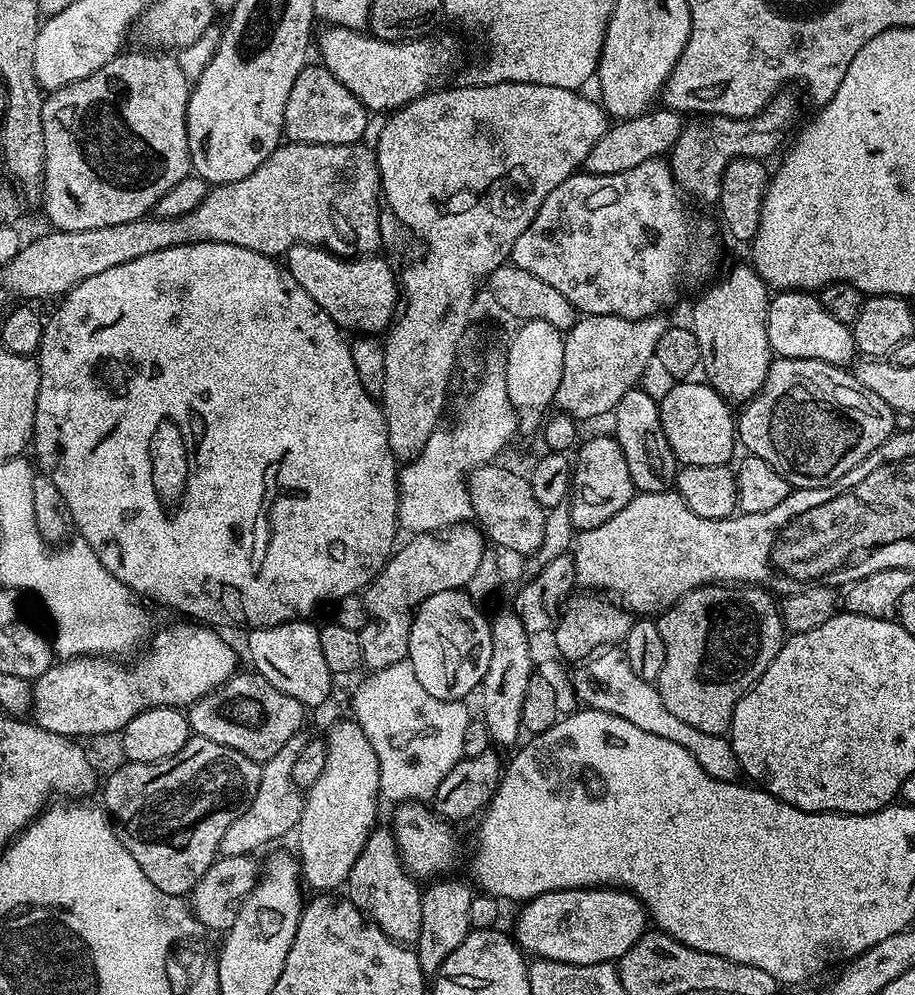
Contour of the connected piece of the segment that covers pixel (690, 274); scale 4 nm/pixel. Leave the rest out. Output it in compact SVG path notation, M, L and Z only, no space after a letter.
M667 159L647 160L642 162L642 166L634 166L634 170L626 170L622 174L613 176L590 176L587 174L577 174L566 178L562 186L550 190L546 194L546 202L534 214L534 222L522 230L518 237L518 242L514 242L510 260L517 268L526 270L526 274L534 274L534 278L542 278L542 282L554 286L572 305L576 307L577 313L590 316L601 316L610 314L611 316L621 316L627 320L641 320L647 316L654 316L663 313L664 308L668 308L676 300L676 295L680 292L680 287L687 280L708 280L713 279L712 271L716 268L716 263L720 260L720 248L716 245L716 228L704 216L688 217L688 212L684 209L685 197L679 188L676 187L676 179L672 176L672 166Z

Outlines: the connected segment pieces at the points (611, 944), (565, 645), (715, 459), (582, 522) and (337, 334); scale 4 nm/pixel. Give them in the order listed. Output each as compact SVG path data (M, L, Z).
M575 888L547 892L527 901L516 916L514 939L529 957L567 964L607 964L619 961L621 956L644 935L650 917L640 900L623 888Z
M584 590L579 594L581 596L572 594L568 597L554 629L557 650L571 662L580 662L603 649L623 645L634 619L629 609L607 595L592 590Z
M676 382L673 388L663 397L659 397L662 430L666 430L666 442L670 442L670 450L677 461L684 466L718 466L731 461L732 451L738 448L738 420L731 412L729 401L719 396L707 382L692 384L693 382Z
M615 435L592 436L583 444L584 441L574 456L572 491L567 501L572 527L580 532L610 522L634 495L630 470L626 470L626 454L622 454L622 446L618 446Z
M202 242L201 244L183 244L166 250L158 250L154 254L142 254L142 258L134 258L134 262L122 262L122 266L113 266L102 274L94 274L94 278L86 278L86 282L78 282L70 291L65 292L56 313L47 317L42 342L38 353L40 365L40 389L38 390L38 402L34 414L34 430L32 431L32 444L36 448L35 463L41 464L43 475L53 480L58 490L65 496L66 505L70 508L72 522L79 539L85 540L98 554L98 562L110 570L118 582L122 582L131 588L137 596L145 601L157 600L176 612L181 612L181 617L191 618L205 626L215 626L217 629L244 628L269 628L285 624L291 620L307 620L315 617L315 612L323 604L332 604L335 600L344 600L347 596L359 593L371 584L375 576L384 569L384 563L392 555L397 547L396 532L398 533L398 521L400 519L400 482L398 479L398 461L390 448L390 434L388 423L384 417L383 407L364 389L362 382L358 382L358 370L354 370L354 358L352 357L352 345L349 337L294 282L294 278L288 272L287 267L280 268L271 256L263 256L254 250L246 250L242 246L230 246L229 244L215 244L214 242Z

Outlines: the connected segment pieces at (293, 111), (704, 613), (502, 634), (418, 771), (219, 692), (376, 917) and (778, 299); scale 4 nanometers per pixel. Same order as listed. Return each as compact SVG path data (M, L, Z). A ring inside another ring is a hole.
M309 63L294 78L290 98L286 98L284 136L294 144L359 144L363 141L368 109L358 102L330 70L319 63Z
M707 584L704 588L690 590L678 602L674 602L669 608L665 608L663 612L659 613L656 625L658 634L662 634L662 642L666 642L666 666L662 666L662 674L654 683L656 689L662 694L662 702L665 704L666 710L670 710L670 714L675 714L679 720L688 723L689 726L694 726L697 730L703 730L705 734L714 734L715 736L723 736L731 729L734 710L738 706L738 702L756 685L758 678L762 678L766 666L770 666L770 662L774 662L778 650L786 639L784 619L780 617L777 597L769 589L757 588L754 584L740 584L739 586Z
M514 610L500 612L490 620L492 626L492 649L490 650L490 666L484 675L484 683L478 689L482 719L488 733L492 736L492 744L512 744L522 736L522 706L530 686L530 678L534 674L532 668L532 644L529 632L524 628L519 614Z
M400 661L394 666L375 669L357 688L352 698L353 717L361 726L379 762L379 786L381 797L401 804L424 802L435 795L446 774L463 759L463 735L472 719L463 701L444 700L434 697L423 689L408 661Z
M255 670L237 671L221 688L208 692L187 709L188 721L195 735L210 738L218 746L230 746L246 754L246 758L263 762L284 752L292 735L304 724L306 709L290 694L270 686Z
M373 830L348 874L346 898L367 914L390 939L412 946L418 938L418 930L422 930L422 888L416 884L419 884L417 877L401 861L396 837L388 830Z
M780 290L769 299L766 334L777 357L817 360L842 368L858 356L851 327L826 314L819 295L808 290Z

